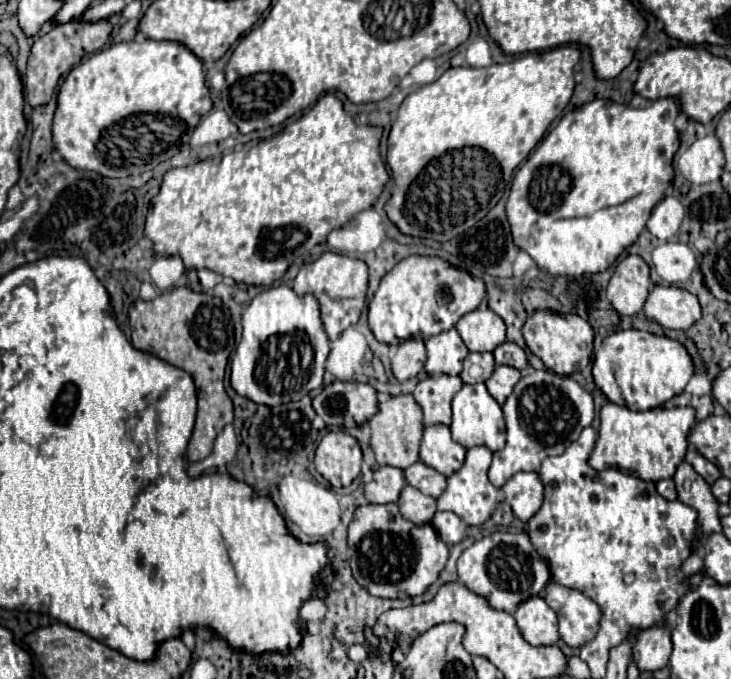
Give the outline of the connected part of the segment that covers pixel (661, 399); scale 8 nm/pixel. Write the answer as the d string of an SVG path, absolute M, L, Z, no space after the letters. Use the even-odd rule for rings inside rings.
M619 330L613 332L611 336L607 336L601 344L601 348L595 354L593 360L593 378L597 388L613 402L619 406L627 406L629 410L651 410L657 406L663 406L671 396L677 396L683 392L685 384L689 382L689 378L693 376L693 362L691 356L687 354L687 350L667 338L667 336L655 336L649 332L641 332L641 330Z

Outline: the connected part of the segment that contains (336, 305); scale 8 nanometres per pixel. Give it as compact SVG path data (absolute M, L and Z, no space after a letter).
M325 252L311 264L305 264L297 278L293 280L293 290L303 294L313 294L321 306L321 320L329 338L337 338L345 328L353 326L359 320L359 314L365 306L365 296L368 290L368 267L359 258L349 258L343 254Z

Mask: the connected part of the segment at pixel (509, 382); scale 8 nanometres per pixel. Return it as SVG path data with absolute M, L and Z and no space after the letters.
M497 366L491 374L491 378L485 382L489 394L499 402L503 404L507 400L507 396L511 394L513 386L519 382L521 374L517 368L511 368L511 366Z

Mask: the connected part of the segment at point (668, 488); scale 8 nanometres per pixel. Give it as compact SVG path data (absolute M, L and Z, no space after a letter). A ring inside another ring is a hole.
M671 478L667 480L659 480L657 482L657 492L667 498L667 500L677 500L677 490L675 490L675 482Z

